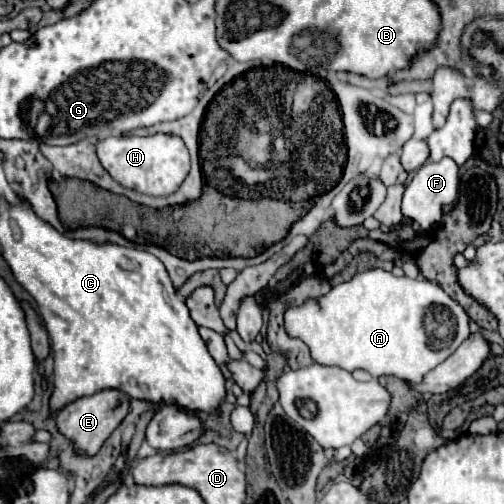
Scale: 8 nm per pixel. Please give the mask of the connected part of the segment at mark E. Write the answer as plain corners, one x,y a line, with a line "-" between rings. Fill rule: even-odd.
101,390
93,396
79,398
79,402
73,402
71,406
65,406
57,414
57,430
73,444
75,454
79,456
95,456
103,442
111,436
111,432
125,420
125,416
131,410
131,398
125,392
119,390

